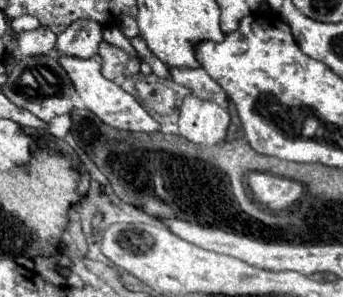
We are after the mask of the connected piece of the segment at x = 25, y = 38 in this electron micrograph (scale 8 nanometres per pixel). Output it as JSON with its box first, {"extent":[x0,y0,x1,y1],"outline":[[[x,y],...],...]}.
{"extent":[18,27,56,55],"outline":[[[50,27],[22,31],[18,33],[18,45],[22,55],[46,55],[56,49],[56,33]]]}

